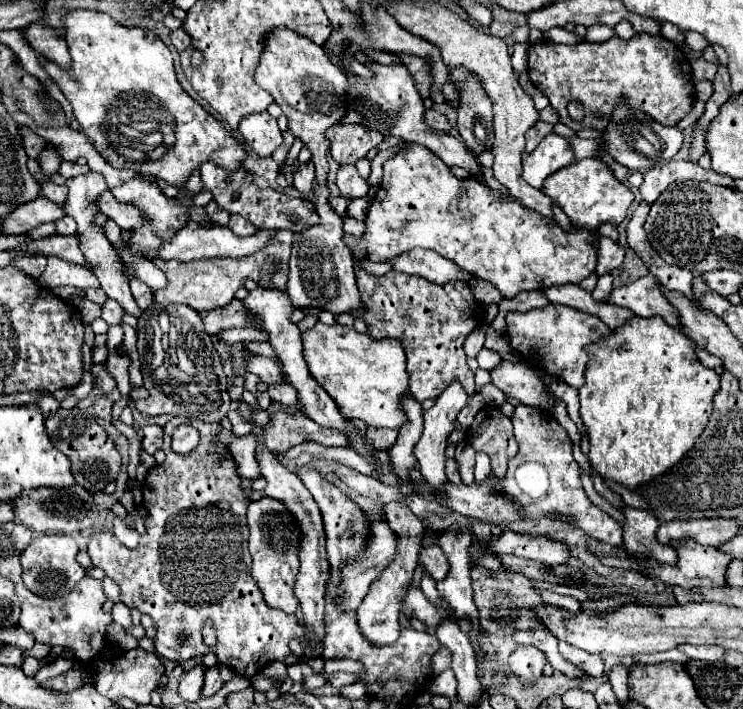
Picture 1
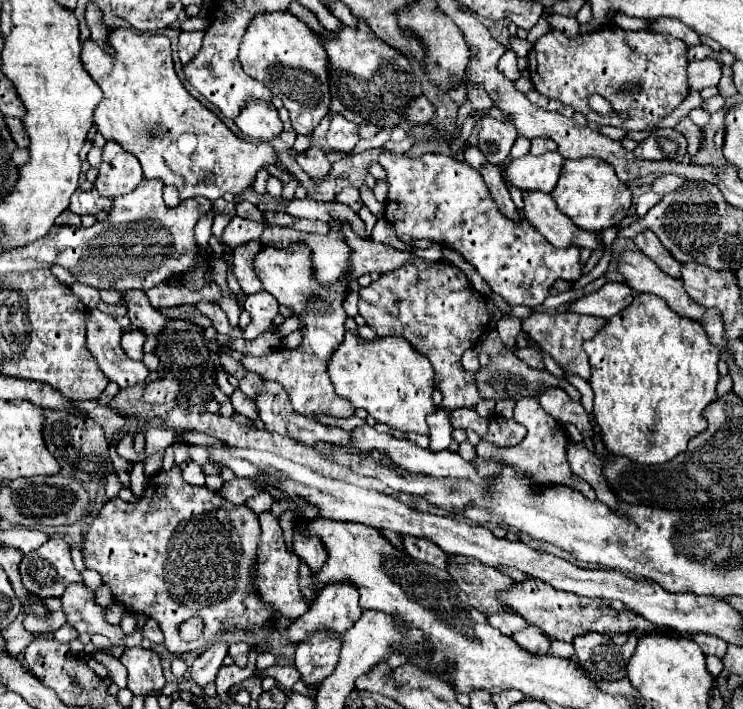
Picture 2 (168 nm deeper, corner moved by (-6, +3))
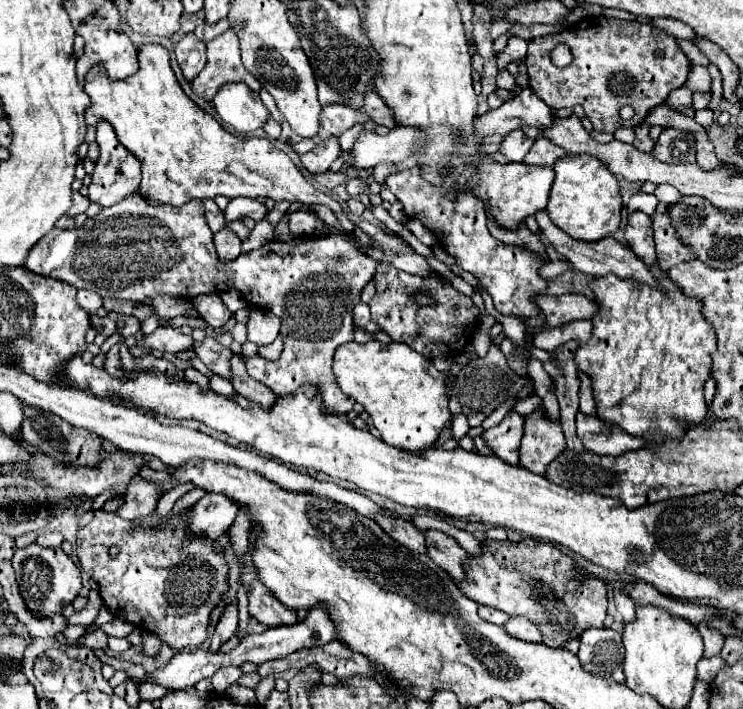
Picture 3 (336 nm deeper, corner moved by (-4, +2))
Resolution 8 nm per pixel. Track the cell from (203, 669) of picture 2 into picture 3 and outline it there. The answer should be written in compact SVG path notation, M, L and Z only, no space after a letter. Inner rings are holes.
M231 603L223 611L221 619L215 625L215 631L211 635L211 647L209 649L211 651L217 651L229 637L233 637L235 631L237 631L237 603Z

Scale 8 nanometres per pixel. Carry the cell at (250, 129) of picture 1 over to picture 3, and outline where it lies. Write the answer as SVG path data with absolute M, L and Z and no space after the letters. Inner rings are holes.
M229 83L221 87L213 99L213 105L219 117L241 133L261 129L269 117L269 111L261 103L259 95L241 83Z

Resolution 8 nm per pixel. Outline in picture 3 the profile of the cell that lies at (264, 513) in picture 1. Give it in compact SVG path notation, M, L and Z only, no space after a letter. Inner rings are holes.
M259 579L249 583L245 589L247 589L247 597L249 597L249 615L255 617L265 627L297 623L295 611L281 605Z

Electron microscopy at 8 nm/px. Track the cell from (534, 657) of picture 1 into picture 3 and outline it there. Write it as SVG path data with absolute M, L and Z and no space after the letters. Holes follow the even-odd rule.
M511 617L505 625L505 631L521 641L531 641L531 643L541 643L541 633L539 629L525 617Z

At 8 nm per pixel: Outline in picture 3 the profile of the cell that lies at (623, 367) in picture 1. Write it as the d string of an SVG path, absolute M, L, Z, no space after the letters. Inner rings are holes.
M651 265L649 271L653 271L657 281L663 281L665 293L659 287L649 287L635 279L619 279L615 275L603 275L589 283L599 311L591 319L591 341L575 351L575 363L579 371L591 377L599 419L619 425L629 435L661 443L667 437L683 437L685 425L705 421L707 403L703 397L703 385L711 375L711 351L717 343L713 339L713 327L703 315L701 299L681 293L659 267Z

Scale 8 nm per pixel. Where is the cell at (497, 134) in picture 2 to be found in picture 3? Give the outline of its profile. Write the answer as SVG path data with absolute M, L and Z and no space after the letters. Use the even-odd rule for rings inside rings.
M521 129L509 133L503 143L501 143L501 153L509 159L509 161L523 161L525 153L529 153L531 145L535 139L529 139Z

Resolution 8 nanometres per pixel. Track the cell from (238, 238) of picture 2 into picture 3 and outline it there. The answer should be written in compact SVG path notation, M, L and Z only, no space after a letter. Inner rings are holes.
M221 229L219 233L215 233L215 249L217 249L217 257L219 261L231 261L231 255L239 255L241 253L241 239L237 235L233 235L229 229Z

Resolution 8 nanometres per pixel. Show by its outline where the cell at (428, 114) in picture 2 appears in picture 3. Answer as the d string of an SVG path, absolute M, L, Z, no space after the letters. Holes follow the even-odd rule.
M365 91L363 95L365 99L365 105L363 105L363 113L369 115L369 119L377 125L385 125L389 129L393 129L393 117L391 117L391 111L389 107L385 105L385 101L375 93L375 91Z

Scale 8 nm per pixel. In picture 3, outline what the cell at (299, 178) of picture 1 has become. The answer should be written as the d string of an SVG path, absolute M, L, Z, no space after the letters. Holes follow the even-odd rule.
M329 137L325 141L319 141L317 147L305 155L301 155L301 163L309 173L325 173L329 165L341 155L341 147L337 137Z

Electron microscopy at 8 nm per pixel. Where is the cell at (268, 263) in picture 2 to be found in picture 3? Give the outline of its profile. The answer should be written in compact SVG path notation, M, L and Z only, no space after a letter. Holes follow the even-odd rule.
M141 193L129 195L125 201L119 201L113 207L101 209L89 229L51 229L31 251L27 257L25 267L33 273L59 279L67 285L77 289L95 289L101 297L115 297L115 299L129 299L133 303L145 303L155 295L171 295L181 299L193 299L197 295L219 293L221 287L237 289L249 307L271 311L281 319L281 337L283 337L283 351L277 361L263 359L263 357L247 357L247 373L267 385L277 395L291 395L299 385L313 383L321 387L323 403L333 413L349 413L353 409L353 399L345 395L333 375L331 363L333 353L339 345L349 343L353 339L353 307L361 301L363 287L373 279L377 261L367 257L359 247L353 247L343 235L327 235L327 237L297 237L293 241L281 243L271 241L257 251L247 255L239 255L233 263L223 265L217 259L213 247L214 234L203 217L203 201L193 199L181 207L173 205L147 205Z

